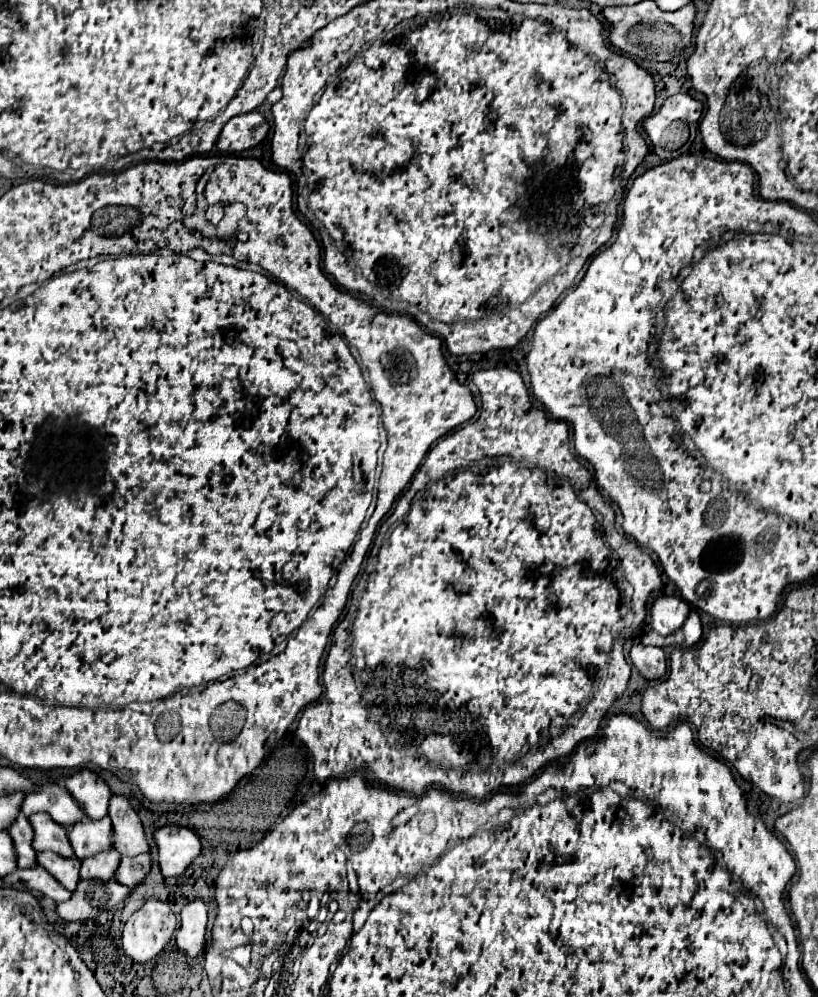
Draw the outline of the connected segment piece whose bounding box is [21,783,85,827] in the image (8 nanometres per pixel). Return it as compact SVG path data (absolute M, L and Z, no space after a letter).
M55 783L39 785L33 791L25 793L25 799L21 803L21 813L25 817L33 813L49 813L51 819L63 827L69 827L73 819L85 817L81 815L81 809L77 807L77 803L73 803L71 795Z

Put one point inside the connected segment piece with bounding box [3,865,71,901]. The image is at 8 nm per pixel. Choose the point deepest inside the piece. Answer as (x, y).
(37, 879)

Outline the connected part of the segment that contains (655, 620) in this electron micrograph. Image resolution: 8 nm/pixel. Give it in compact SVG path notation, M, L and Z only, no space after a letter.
M657 595L649 609L651 613L651 629L659 635L671 635L681 627L685 615L689 615L691 607L677 595Z

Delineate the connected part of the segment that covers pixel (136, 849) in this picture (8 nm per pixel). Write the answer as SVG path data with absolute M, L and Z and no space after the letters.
M121 795L111 797L109 819L113 825L113 839L111 841L113 841L113 847L121 855L135 857L135 855L149 851L149 845L147 845L147 839L143 833L143 825L125 797L121 797Z

